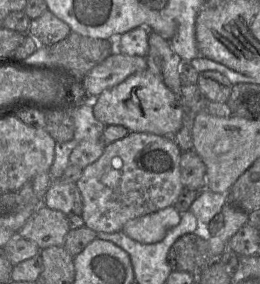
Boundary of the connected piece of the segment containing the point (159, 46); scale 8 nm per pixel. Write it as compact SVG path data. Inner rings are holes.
M151 30L149 33L148 56L160 68L162 82L181 99L182 83L179 74L179 65L182 59L173 51L169 41Z

